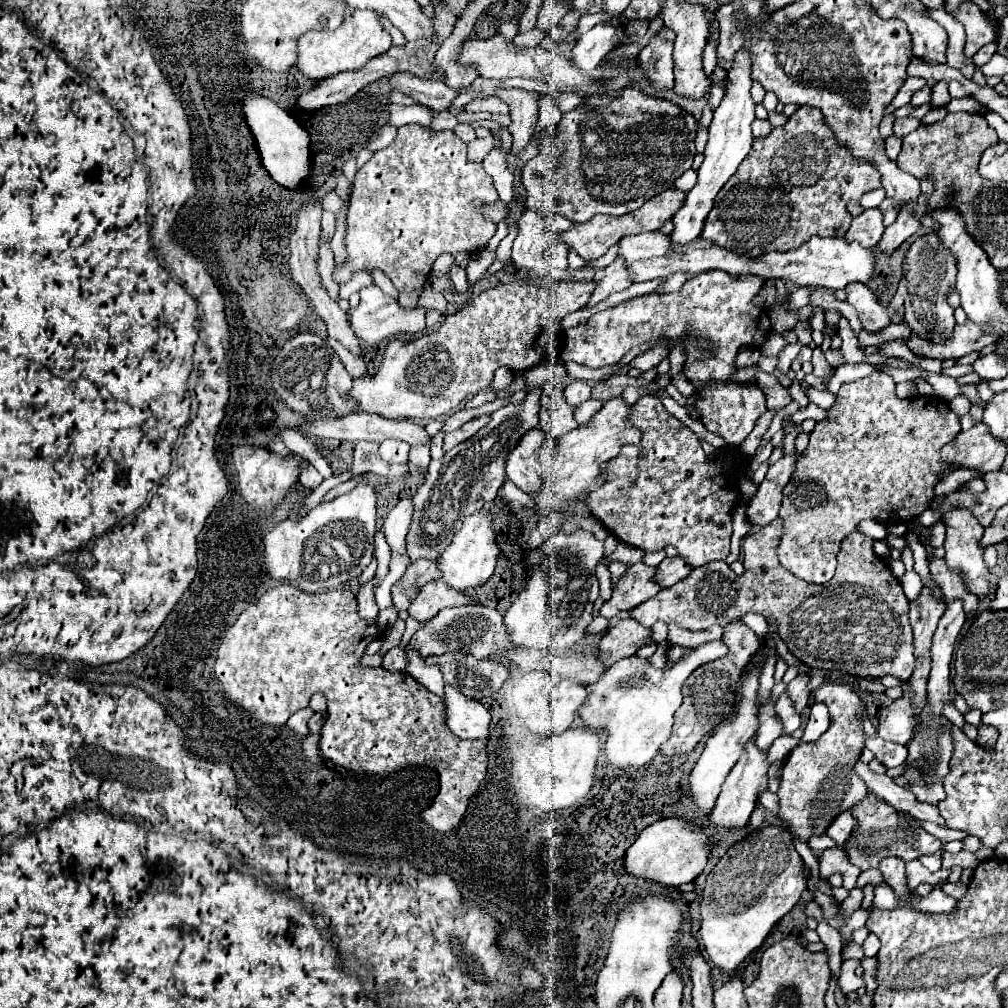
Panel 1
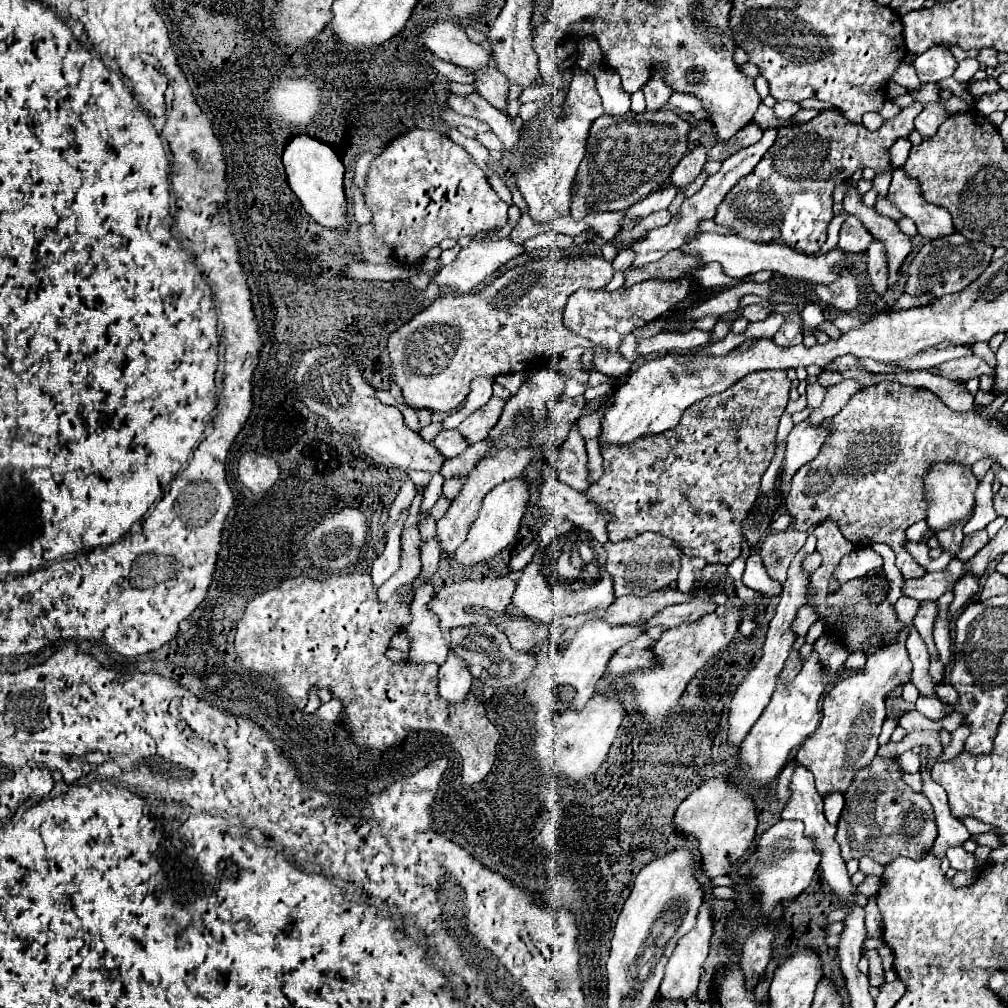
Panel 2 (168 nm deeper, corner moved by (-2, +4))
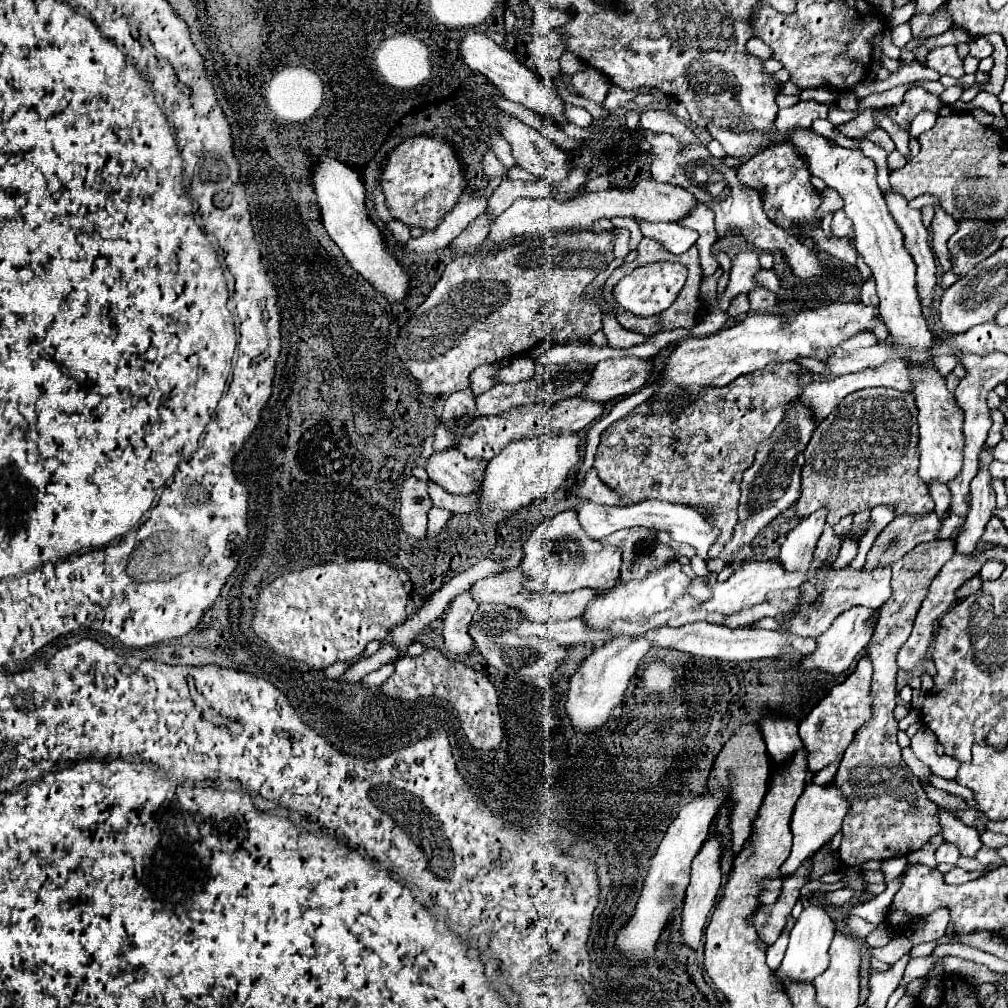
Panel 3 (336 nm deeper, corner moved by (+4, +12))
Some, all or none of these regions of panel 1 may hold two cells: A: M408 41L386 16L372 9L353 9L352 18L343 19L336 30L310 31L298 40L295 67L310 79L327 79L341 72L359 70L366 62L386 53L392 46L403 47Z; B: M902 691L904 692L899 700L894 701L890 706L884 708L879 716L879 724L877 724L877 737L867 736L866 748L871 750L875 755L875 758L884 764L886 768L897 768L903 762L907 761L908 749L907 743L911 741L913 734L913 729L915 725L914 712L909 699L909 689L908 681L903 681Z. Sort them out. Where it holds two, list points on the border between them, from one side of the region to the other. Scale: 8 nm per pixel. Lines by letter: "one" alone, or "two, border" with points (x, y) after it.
A: two, border (382, 15), (379, 18), (379, 22), (389, 35), (393, 45)
B: two, border (877, 737), (892, 742), (906, 745)

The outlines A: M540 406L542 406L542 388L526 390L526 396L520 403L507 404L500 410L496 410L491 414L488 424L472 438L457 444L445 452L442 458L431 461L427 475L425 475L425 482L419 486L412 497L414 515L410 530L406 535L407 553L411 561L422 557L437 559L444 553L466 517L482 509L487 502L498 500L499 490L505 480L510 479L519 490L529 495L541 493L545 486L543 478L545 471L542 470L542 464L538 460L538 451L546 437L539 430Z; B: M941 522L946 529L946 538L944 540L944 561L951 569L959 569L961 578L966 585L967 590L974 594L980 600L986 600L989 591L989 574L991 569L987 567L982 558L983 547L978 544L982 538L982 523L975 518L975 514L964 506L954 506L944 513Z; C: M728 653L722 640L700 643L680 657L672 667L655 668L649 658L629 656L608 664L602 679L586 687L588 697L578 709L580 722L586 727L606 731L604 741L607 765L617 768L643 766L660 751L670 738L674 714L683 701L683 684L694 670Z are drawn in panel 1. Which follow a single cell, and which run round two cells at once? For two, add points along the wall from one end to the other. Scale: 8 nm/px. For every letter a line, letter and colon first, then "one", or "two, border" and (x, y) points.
A: two, border (538, 427), (530, 429), (509, 452), (504, 466), (507, 478)
B: one
C: one

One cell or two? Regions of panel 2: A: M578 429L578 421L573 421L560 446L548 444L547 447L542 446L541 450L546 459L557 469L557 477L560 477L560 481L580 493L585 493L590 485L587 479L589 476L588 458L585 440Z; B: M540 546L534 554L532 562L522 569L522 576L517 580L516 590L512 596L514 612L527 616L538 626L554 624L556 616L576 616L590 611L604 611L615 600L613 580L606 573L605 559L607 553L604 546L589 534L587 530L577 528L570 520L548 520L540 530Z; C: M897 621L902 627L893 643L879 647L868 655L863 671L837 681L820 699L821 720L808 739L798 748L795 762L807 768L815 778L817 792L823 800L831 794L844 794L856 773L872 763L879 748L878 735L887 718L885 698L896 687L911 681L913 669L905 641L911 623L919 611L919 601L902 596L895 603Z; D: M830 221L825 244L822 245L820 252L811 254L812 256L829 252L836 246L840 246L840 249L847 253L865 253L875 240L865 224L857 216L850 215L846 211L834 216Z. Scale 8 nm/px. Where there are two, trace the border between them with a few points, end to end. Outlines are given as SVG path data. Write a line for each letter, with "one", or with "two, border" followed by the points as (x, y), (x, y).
A: one
B: one
C: one
D: two, border (851, 215), (840, 226), (838, 245)

